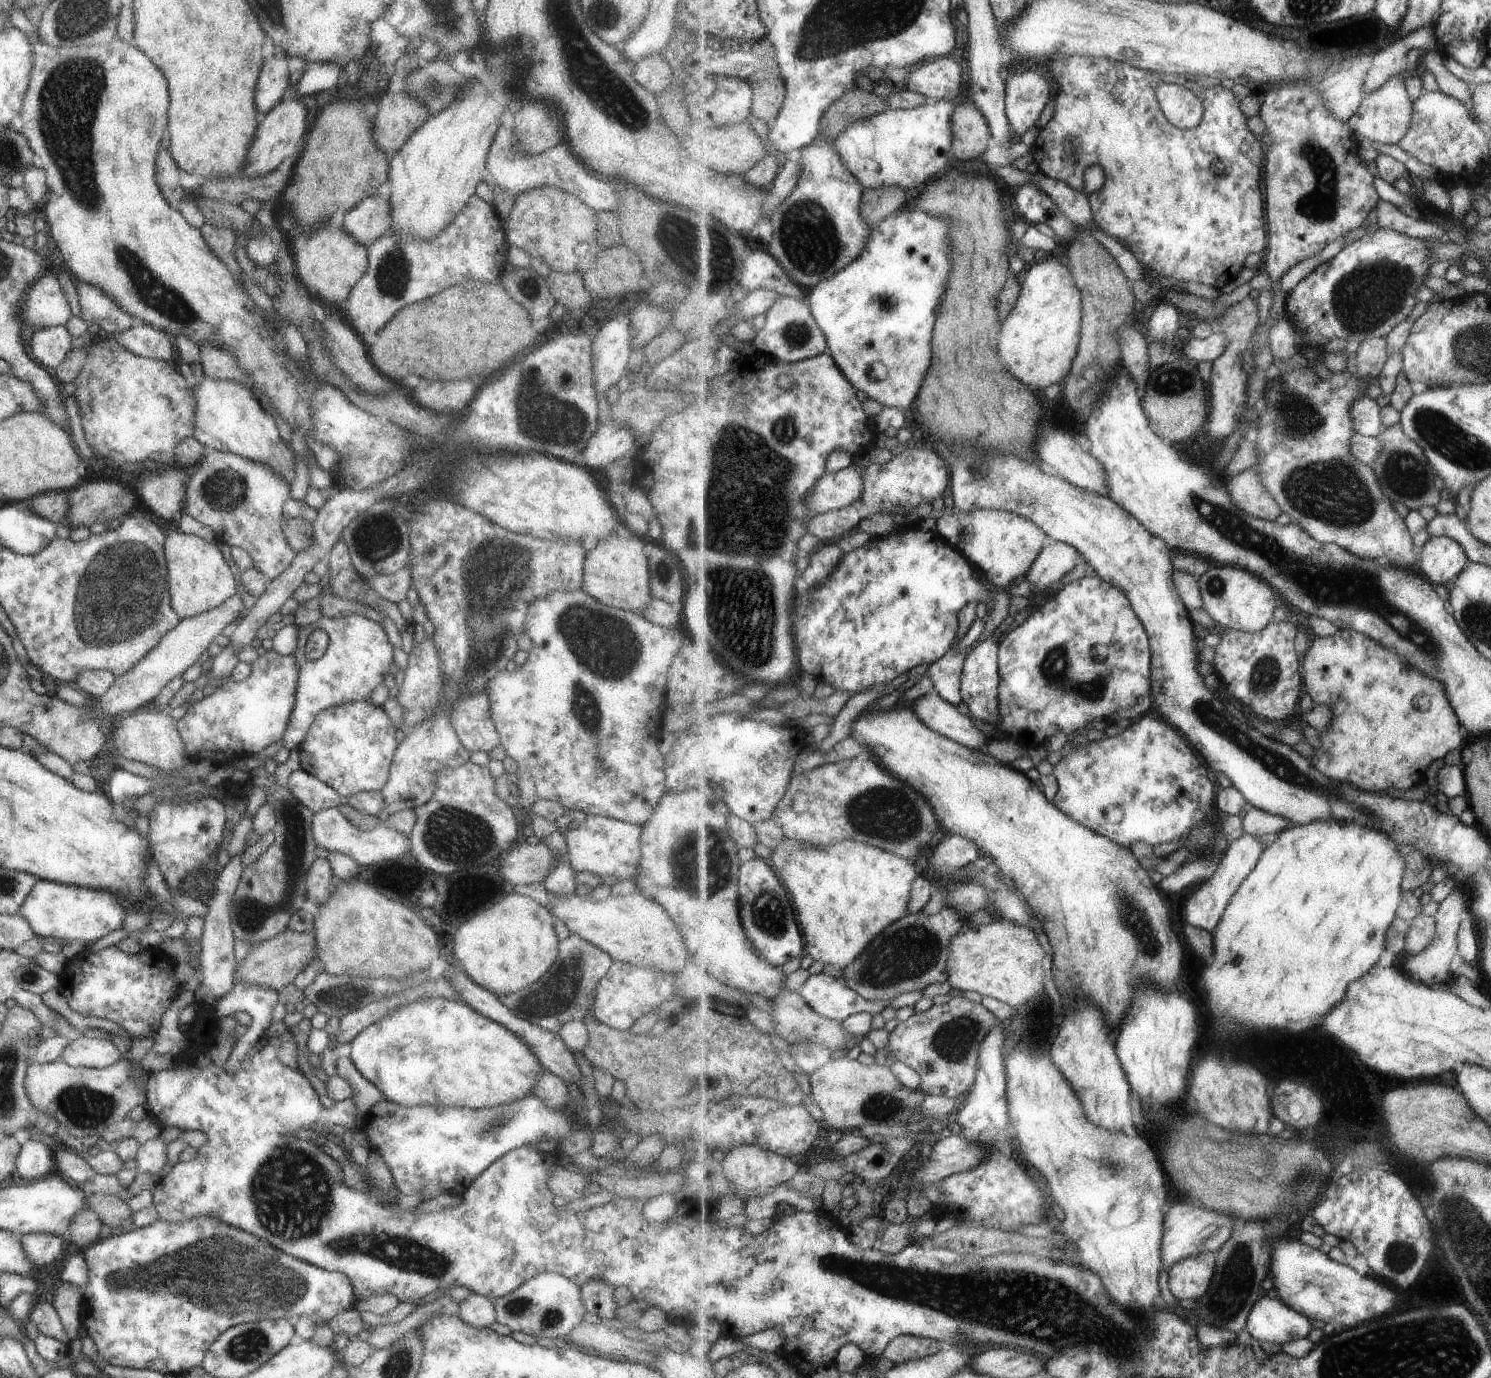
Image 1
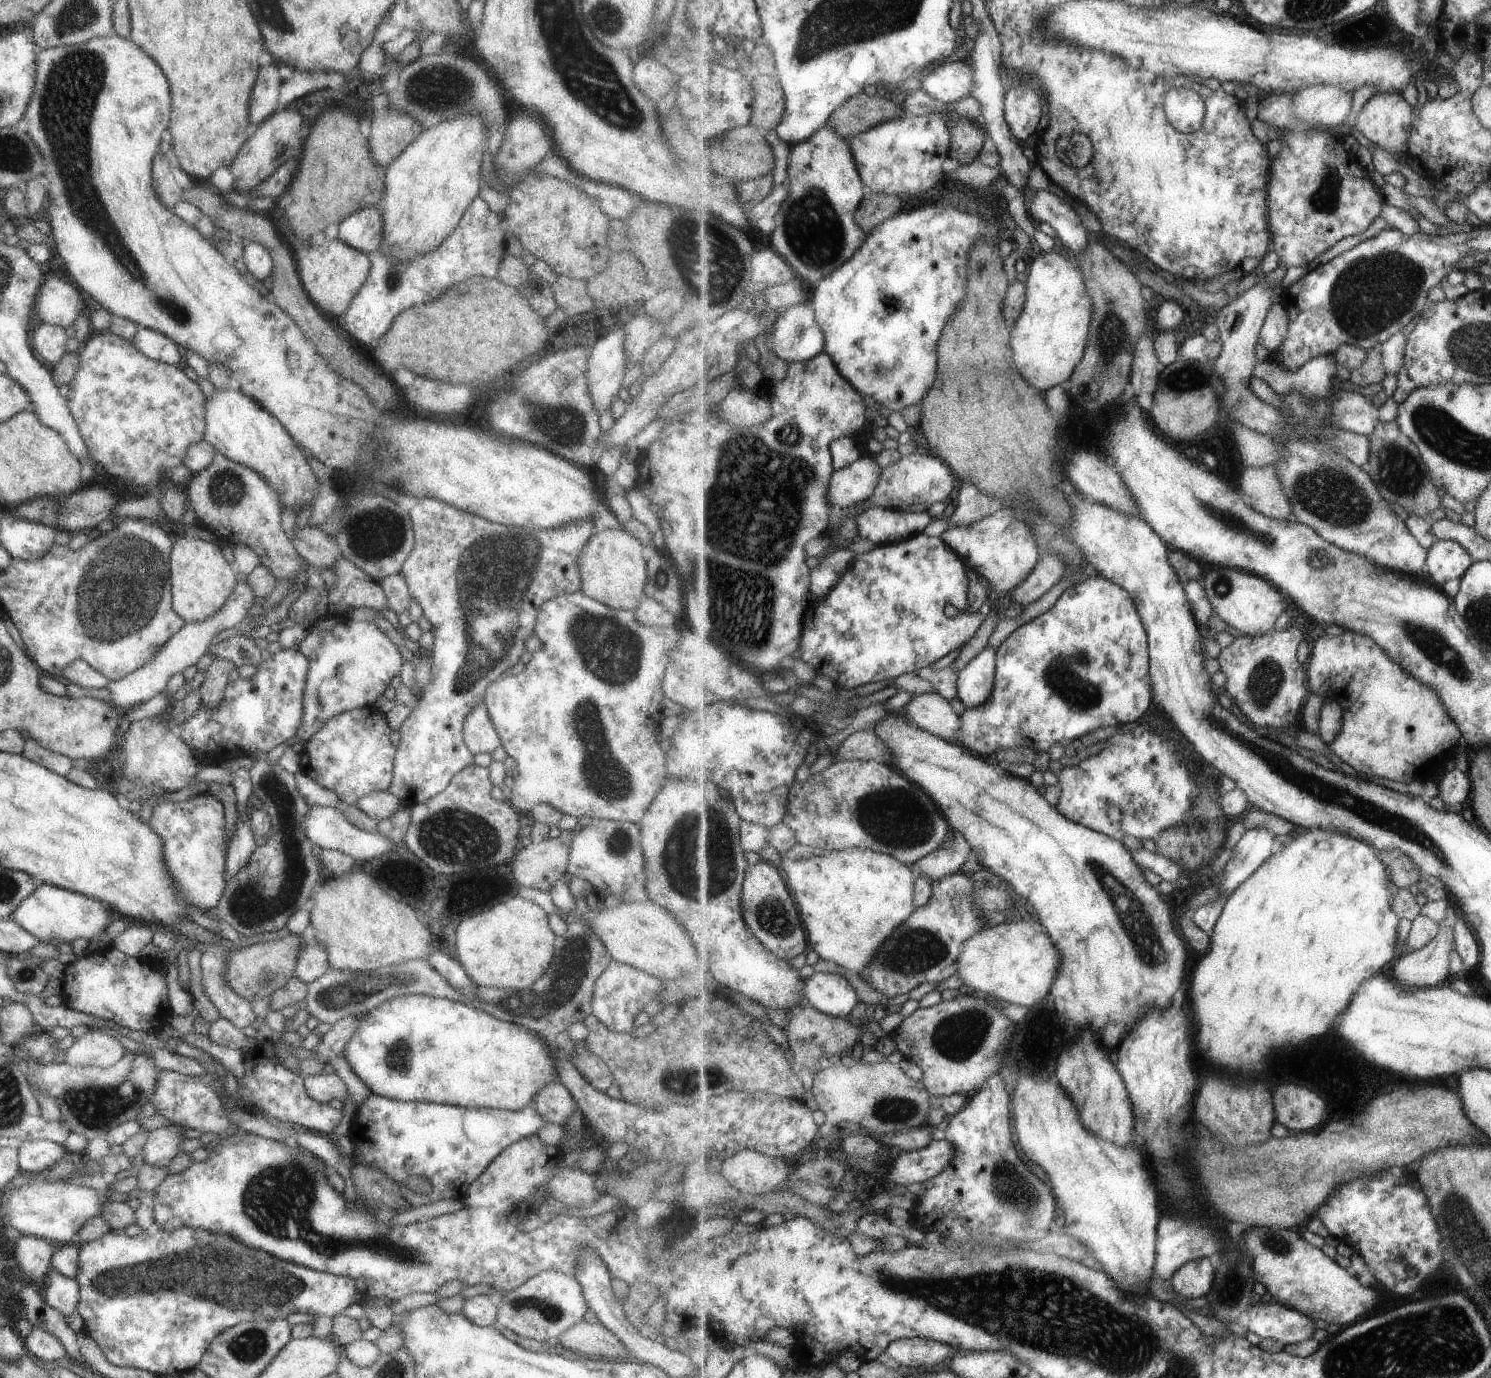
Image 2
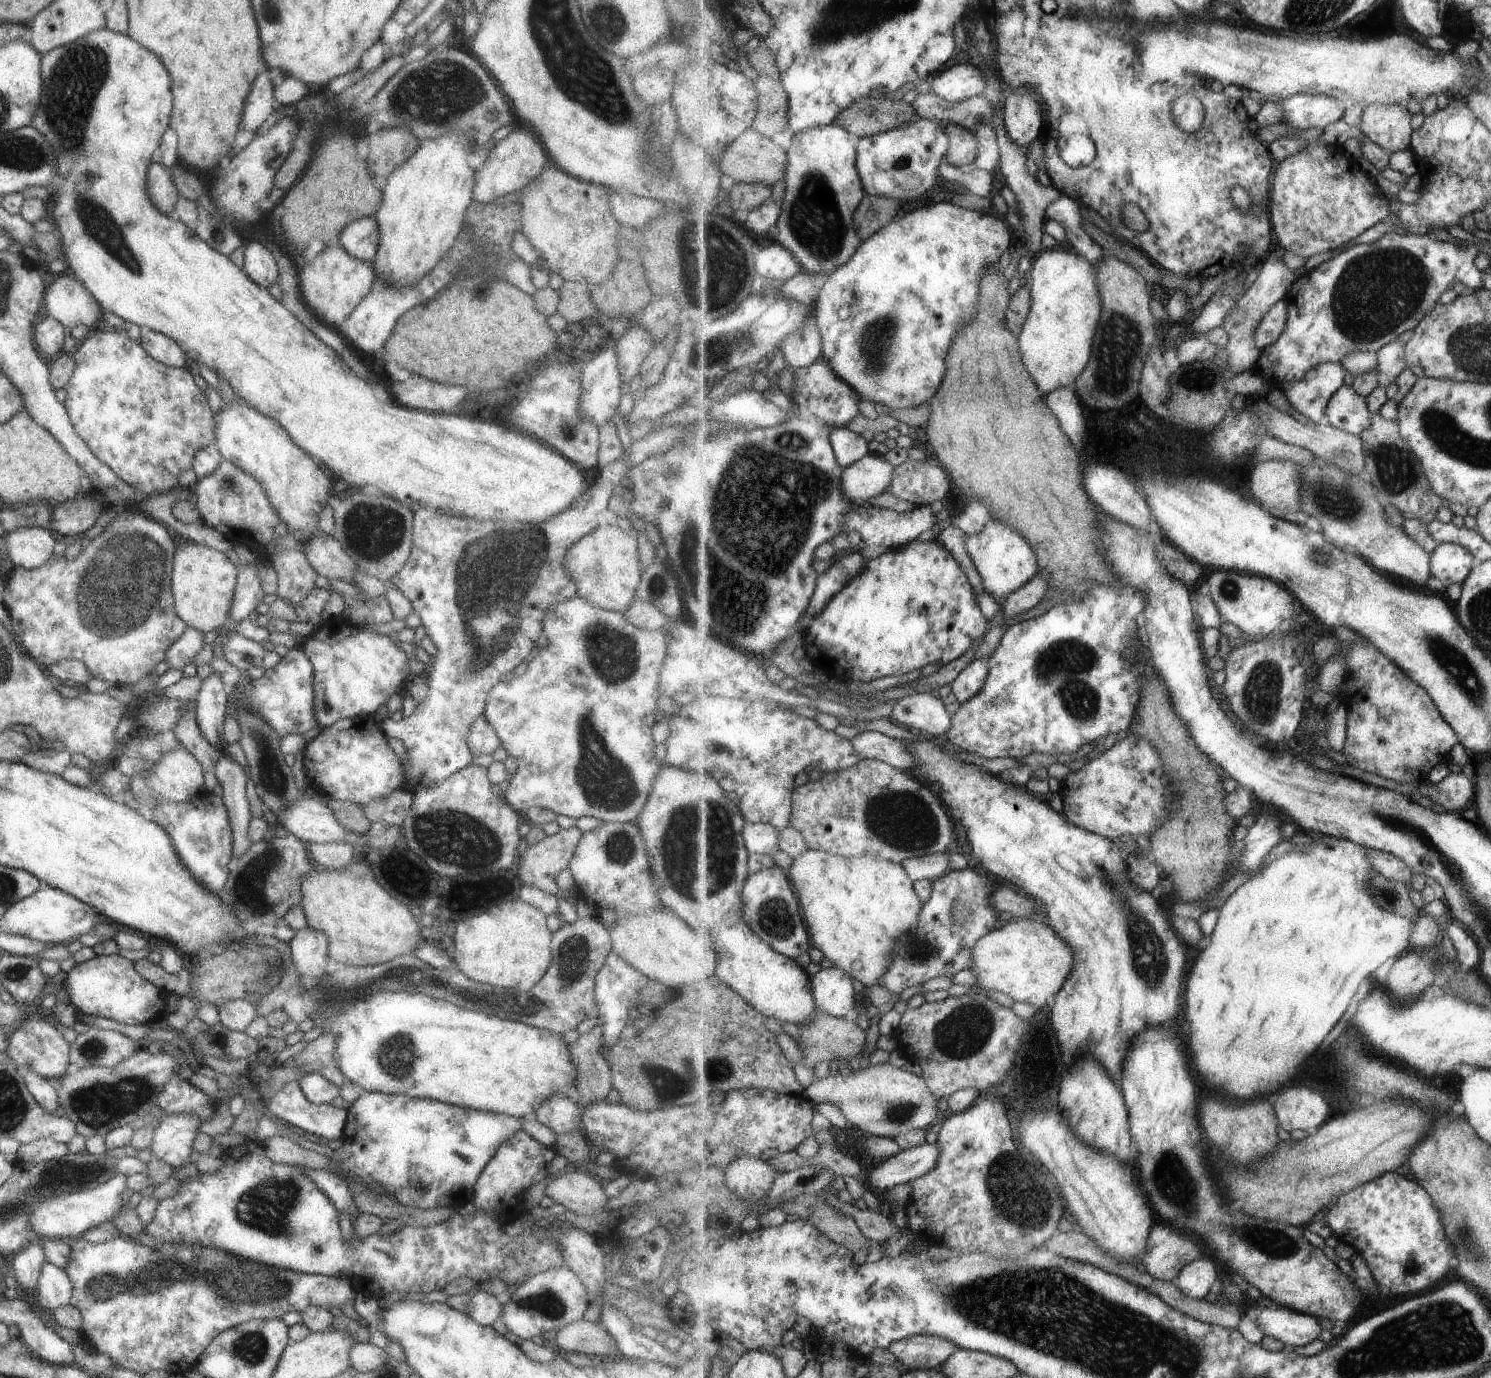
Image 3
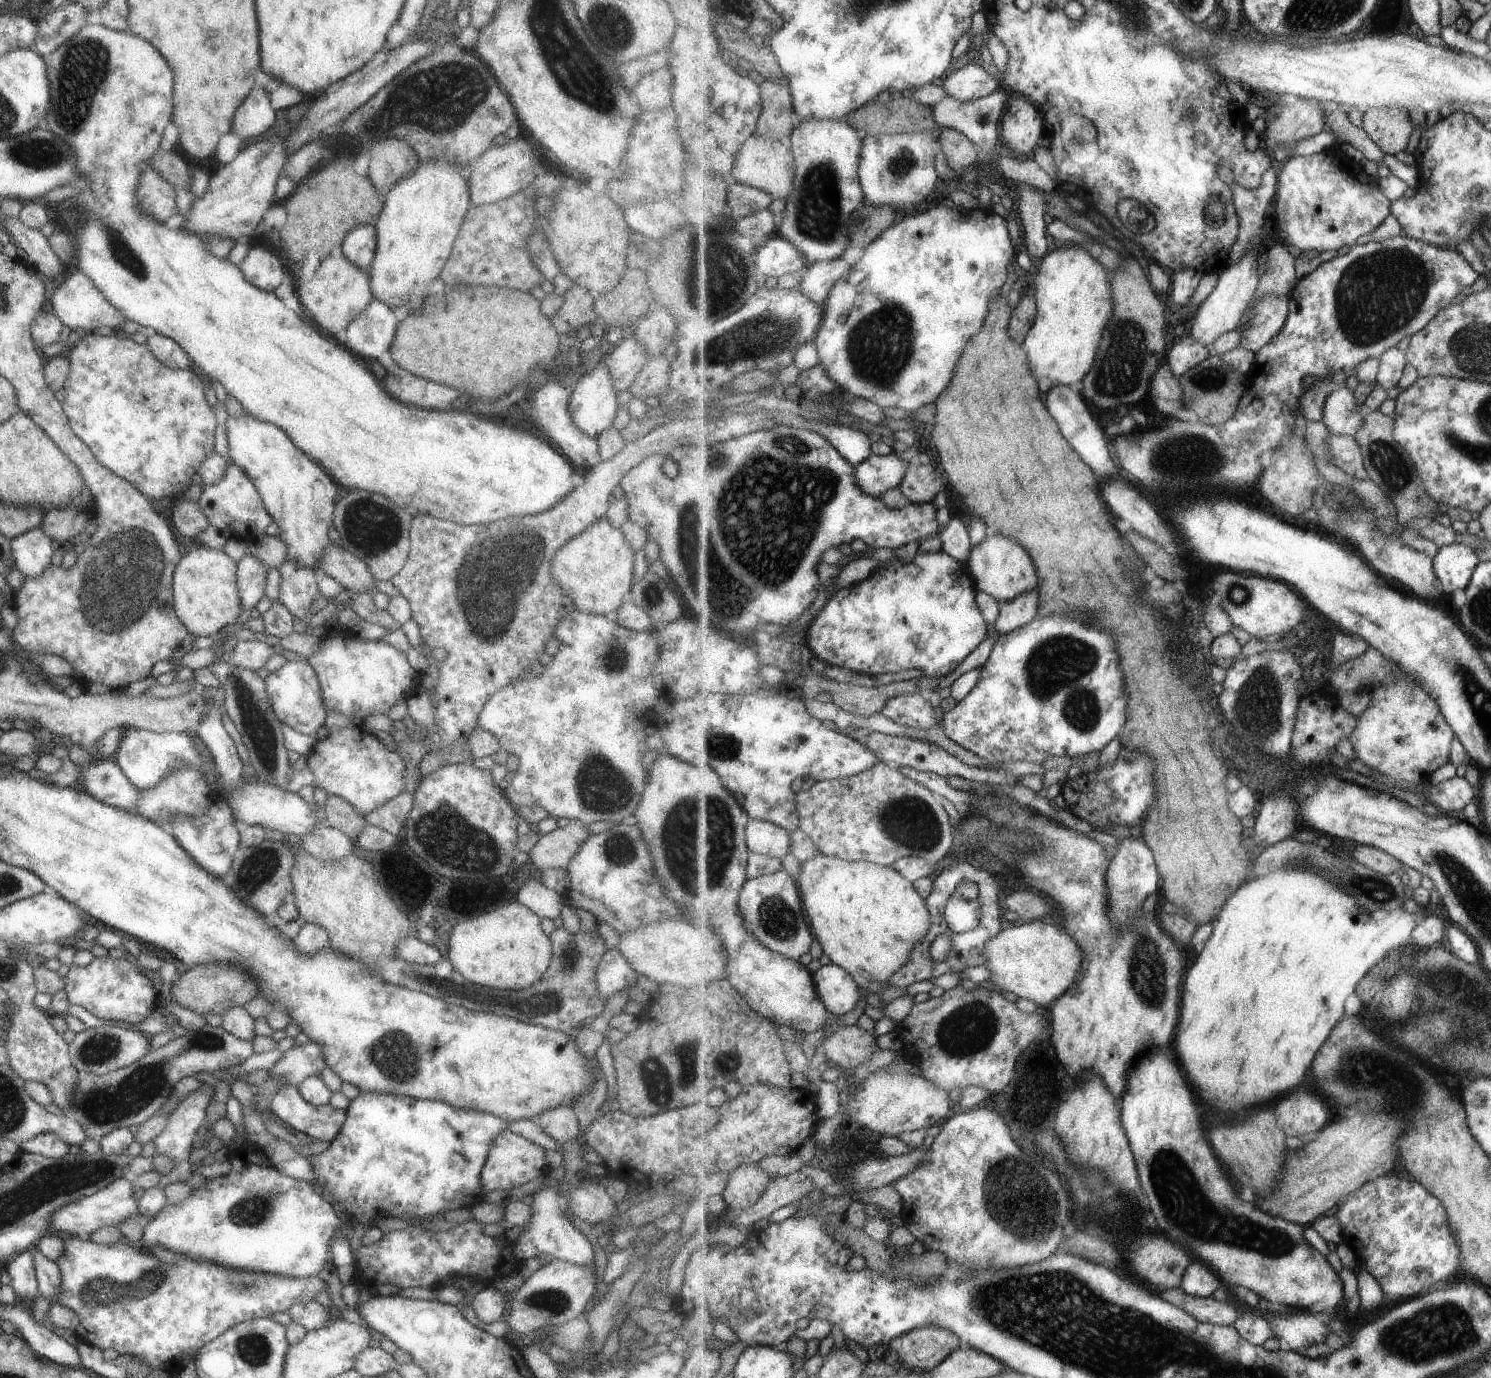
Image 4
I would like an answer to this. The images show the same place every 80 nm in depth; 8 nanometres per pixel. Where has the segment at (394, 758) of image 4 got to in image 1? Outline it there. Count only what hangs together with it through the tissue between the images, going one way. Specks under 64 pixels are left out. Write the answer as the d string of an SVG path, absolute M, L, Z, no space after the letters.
M368 698L326 708L315 715L305 738L296 748L301 764L300 771L306 778L317 778L319 782L325 783L343 798L361 791L378 791L388 777L392 754L397 746L393 737L395 729L382 707L373 706Z

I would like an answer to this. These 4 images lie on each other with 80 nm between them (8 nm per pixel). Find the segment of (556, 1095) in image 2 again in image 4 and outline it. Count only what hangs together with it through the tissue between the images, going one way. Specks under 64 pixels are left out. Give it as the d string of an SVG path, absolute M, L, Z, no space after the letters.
M557 1105L540 1112L533 1120L549 1138L553 1138L557 1143L580 1139L581 1130L572 1107Z

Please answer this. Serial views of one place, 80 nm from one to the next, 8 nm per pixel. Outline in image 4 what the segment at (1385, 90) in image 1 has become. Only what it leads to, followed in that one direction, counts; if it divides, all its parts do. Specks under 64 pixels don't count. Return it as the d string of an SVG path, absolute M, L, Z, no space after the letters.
M1373 107L1365 112L1362 128L1382 148L1385 155L1398 155L1409 146L1409 138L1415 132L1411 124L1411 116L1407 111L1398 108Z

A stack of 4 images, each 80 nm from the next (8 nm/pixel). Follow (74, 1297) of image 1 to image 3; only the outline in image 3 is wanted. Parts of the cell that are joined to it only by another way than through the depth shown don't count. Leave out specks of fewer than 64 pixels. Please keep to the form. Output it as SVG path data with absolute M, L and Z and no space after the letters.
M44 1262L32 1294L35 1304L47 1311L53 1311L68 1304L71 1293L71 1283L65 1271L54 1264Z

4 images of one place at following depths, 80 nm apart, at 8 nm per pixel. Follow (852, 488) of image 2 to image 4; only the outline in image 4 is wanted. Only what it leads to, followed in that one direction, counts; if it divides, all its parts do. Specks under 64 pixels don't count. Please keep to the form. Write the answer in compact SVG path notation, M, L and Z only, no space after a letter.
M899 453L872 455L856 466L856 480L866 493L880 498L887 490L899 488L909 465Z

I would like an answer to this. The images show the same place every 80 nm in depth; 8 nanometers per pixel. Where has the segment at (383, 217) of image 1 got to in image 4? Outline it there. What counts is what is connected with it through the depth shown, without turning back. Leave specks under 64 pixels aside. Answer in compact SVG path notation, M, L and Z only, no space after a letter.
M372 224L357 225L343 237L339 246L345 260L358 269L368 270L375 252L375 229Z

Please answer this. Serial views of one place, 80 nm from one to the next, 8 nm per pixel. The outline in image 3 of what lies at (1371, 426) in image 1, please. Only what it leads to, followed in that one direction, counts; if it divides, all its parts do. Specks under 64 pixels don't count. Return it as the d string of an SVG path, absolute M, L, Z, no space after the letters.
M1343 385L1329 401L1329 424L1339 430L1360 435L1372 423L1373 415L1367 397L1360 395L1352 386Z

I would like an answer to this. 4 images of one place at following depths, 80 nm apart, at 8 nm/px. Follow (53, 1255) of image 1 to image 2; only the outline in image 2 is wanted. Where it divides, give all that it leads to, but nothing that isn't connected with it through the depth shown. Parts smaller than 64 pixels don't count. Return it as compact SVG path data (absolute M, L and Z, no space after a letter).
M20 1235L13 1246L15 1262L23 1276L31 1282L41 1279L49 1268L55 1244L43 1237Z

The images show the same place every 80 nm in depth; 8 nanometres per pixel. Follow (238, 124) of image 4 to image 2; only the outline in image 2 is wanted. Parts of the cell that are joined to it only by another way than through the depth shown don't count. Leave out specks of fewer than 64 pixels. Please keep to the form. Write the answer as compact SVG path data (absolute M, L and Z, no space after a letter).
M276 62L259 68L259 74L251 88L249 110L247 110L247 116L252 125L257 126L278 108L276 98L281 83Z

